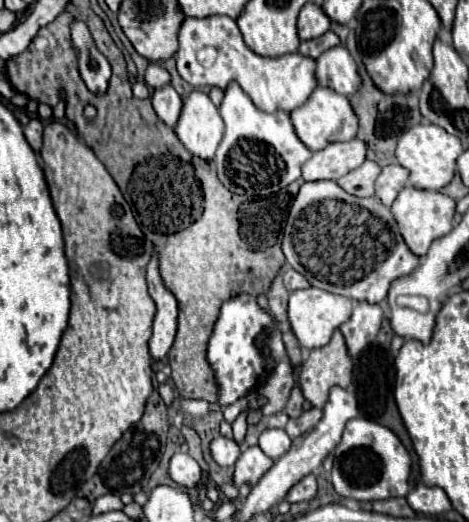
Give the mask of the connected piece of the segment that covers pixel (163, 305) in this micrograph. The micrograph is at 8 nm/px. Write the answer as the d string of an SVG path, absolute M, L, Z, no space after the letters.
M152 254L152 260L148 264L148 292L152 300L156 302L156 318L154 318L154 328L152 328L152 338L150 338L150 354L154 360L162 360L176 336L178 328L178 302L174 294L164 286L158 270L158 254Z

